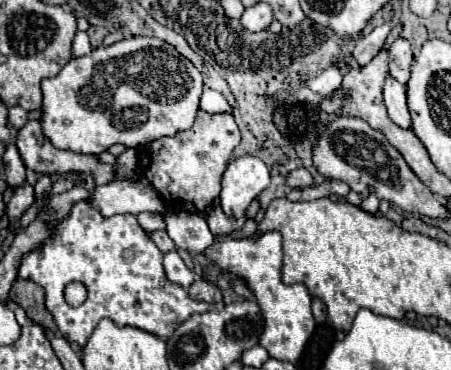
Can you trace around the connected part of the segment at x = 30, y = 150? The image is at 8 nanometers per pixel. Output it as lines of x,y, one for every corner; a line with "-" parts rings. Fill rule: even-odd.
30,120
24,128
18,130
18,136
16,136
16,146
18,146
18,152
26,164
26,168
34,170
34,172
40,172
40,174
74,174
74,172
94,172
94,180
96,180
96,186
100,184
108,184
114,180
114,174
112,174
112,166
110,164
98,164
94,160
94,156
86,156
86,154
76,154
76,152
66,152
66,150
60,150
60,148
54,148
50,144
50,140
46,140
46,136
42,134
42,128
40,128
40,122
38,120

